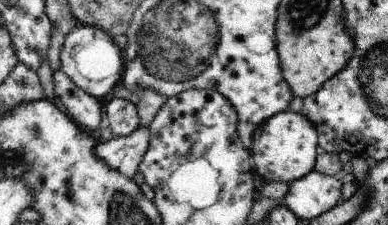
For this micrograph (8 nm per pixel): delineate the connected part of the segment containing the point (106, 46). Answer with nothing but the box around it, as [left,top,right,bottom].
[60,25,123,101]

